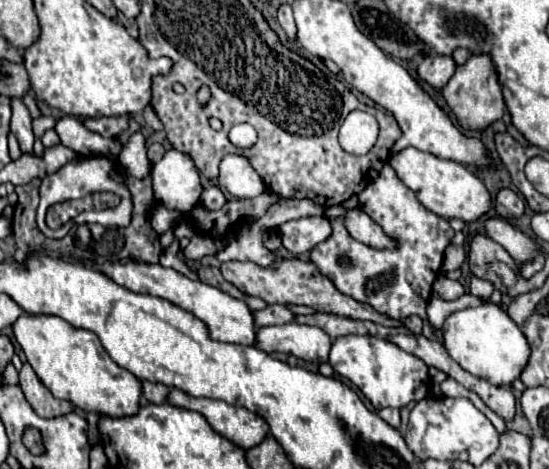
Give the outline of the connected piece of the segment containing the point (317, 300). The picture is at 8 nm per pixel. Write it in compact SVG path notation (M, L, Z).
M280 259L276 261L272 267L258 267L256 263L242 263L242 261L228 261L220 265L222 277L232 283L234 287L238 287L242 293L246 295L254 295L264 299L266 303L296 303L296 305L308 305L314 311L322 311L322 313L332 313L332 315L340 315L340 317L350 317L350 319L362 319L362 321L372 321L384 327L404 327L404 323L400 319L392 319L388 315L378 313L372 305L368 303L360 303L354 301L352 297L340 293L330 279L326 279L324 275L318 273L318 269L310 263L310 261L300 261L300 259Z

